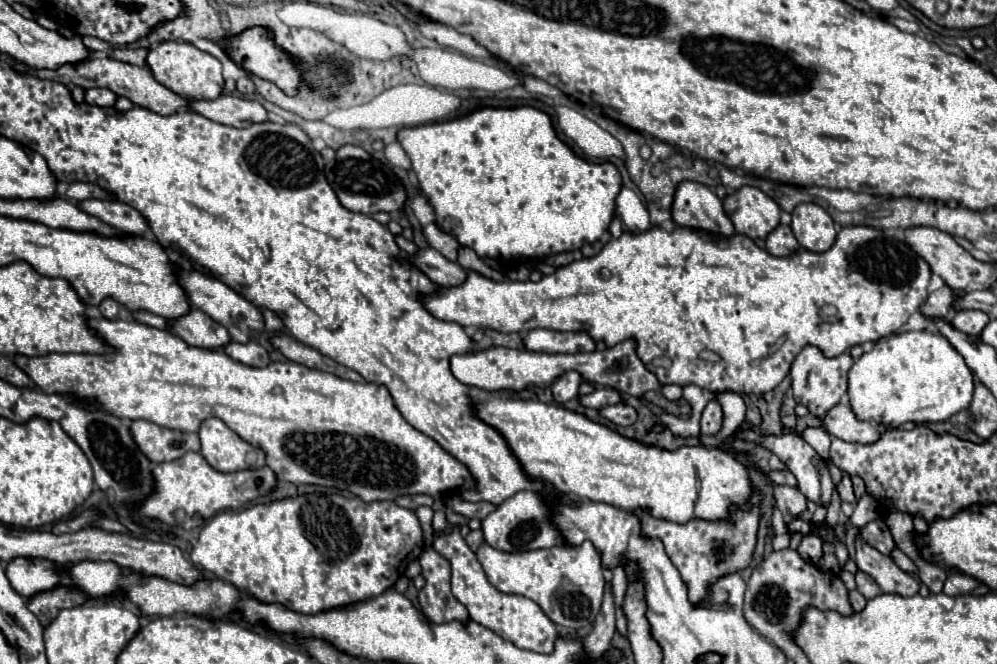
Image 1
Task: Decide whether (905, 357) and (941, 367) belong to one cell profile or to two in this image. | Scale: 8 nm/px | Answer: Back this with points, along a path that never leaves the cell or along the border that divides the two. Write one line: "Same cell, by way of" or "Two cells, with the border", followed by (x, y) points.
Same cell, by way of (937, 368)

